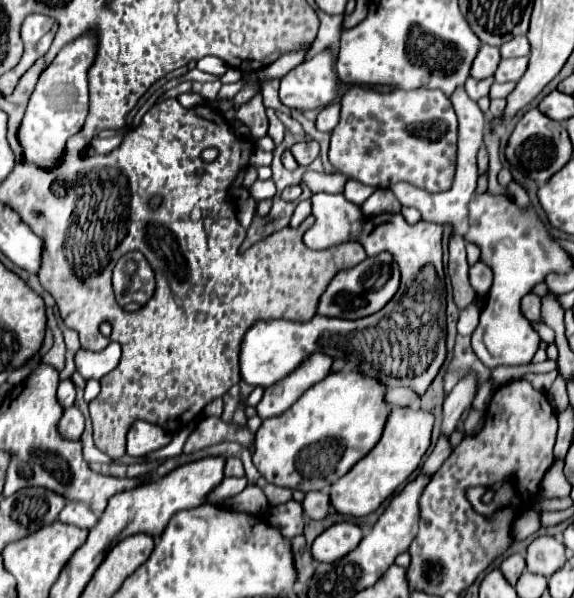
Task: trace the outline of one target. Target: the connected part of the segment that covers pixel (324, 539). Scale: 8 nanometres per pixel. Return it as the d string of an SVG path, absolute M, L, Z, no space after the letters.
M337 523L323 531L313 541L313 557L317 561L333 563L335 559L341 559L349 551L353 551L361 541L361 529L353 523Z

